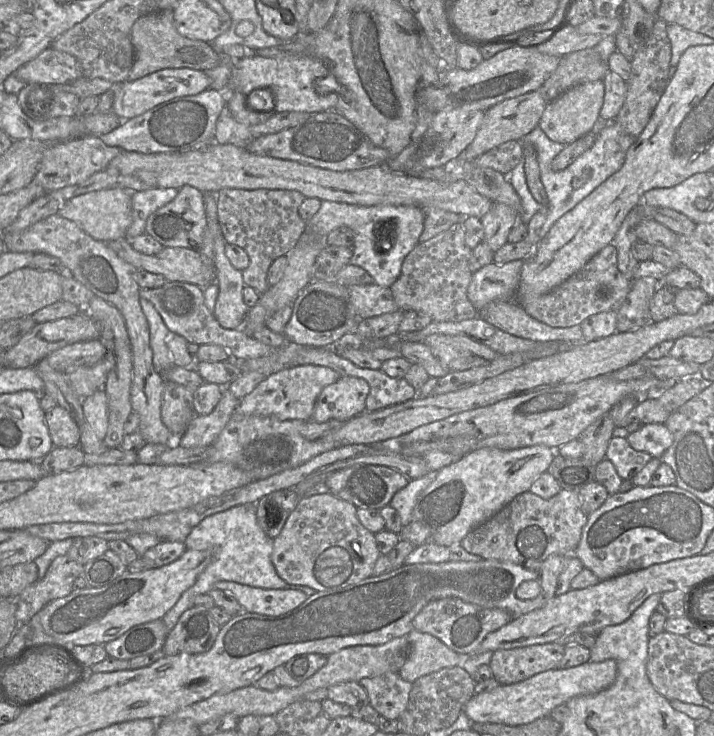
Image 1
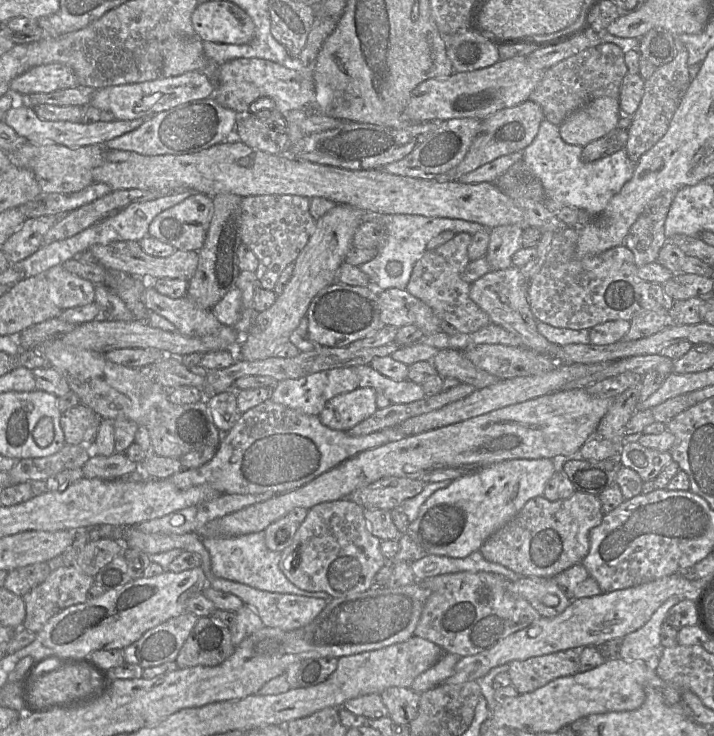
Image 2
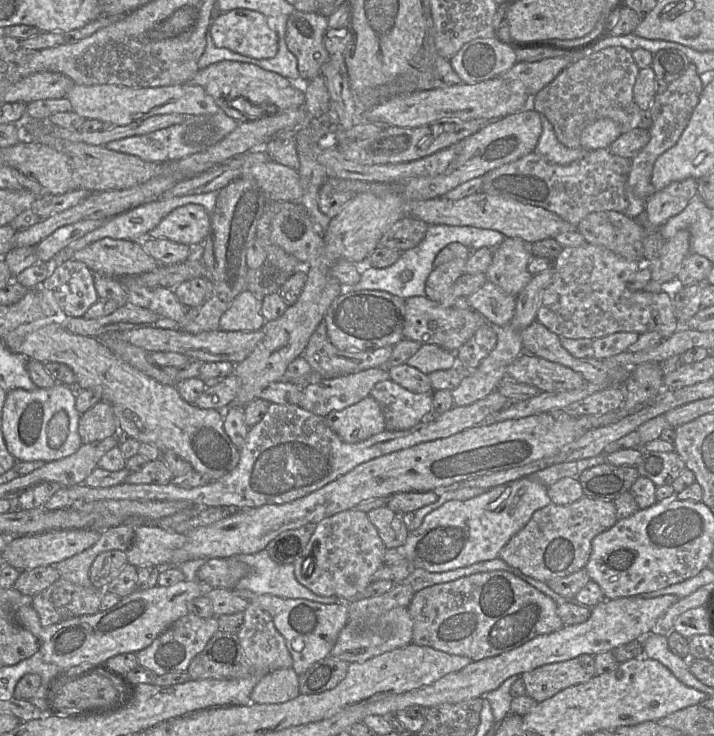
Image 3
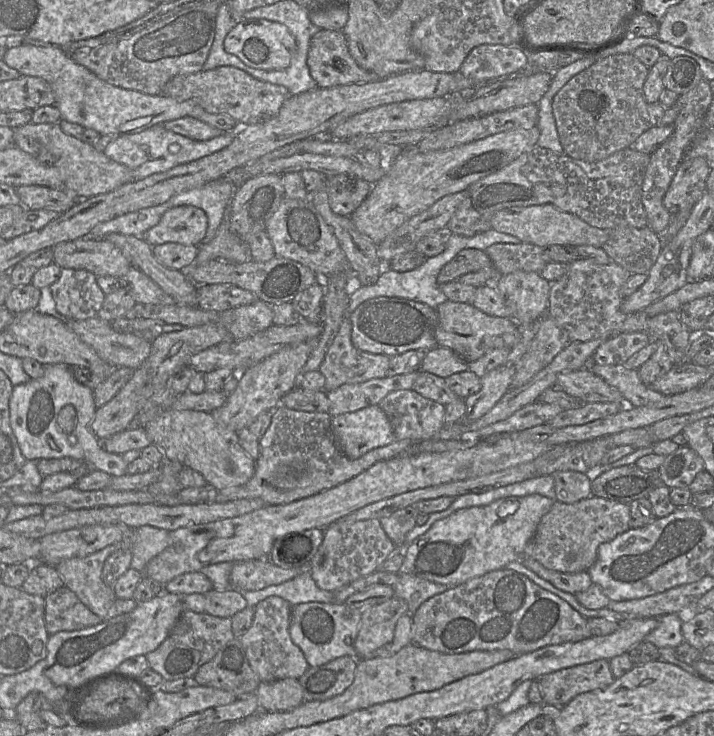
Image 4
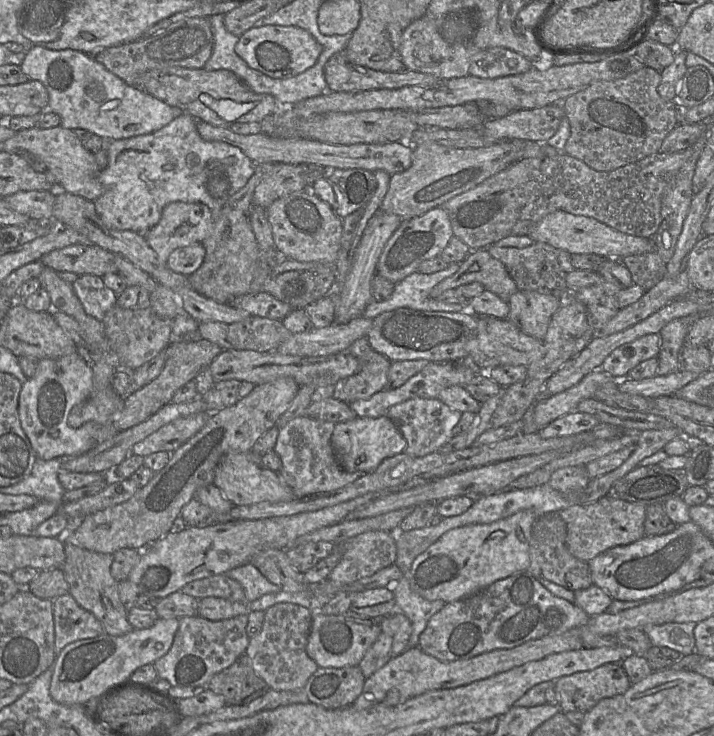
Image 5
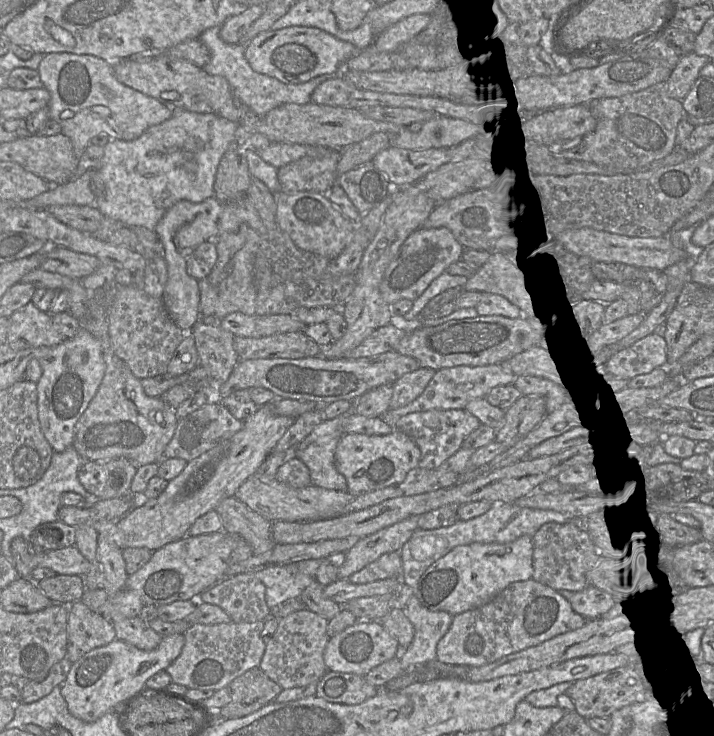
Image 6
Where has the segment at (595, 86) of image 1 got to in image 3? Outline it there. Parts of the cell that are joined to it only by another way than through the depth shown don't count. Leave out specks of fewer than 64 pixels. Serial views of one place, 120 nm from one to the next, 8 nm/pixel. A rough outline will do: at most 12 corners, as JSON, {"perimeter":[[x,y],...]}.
{"perimeter":[[610,118],[585,127],[580,149],[608,148],[621,135]]}

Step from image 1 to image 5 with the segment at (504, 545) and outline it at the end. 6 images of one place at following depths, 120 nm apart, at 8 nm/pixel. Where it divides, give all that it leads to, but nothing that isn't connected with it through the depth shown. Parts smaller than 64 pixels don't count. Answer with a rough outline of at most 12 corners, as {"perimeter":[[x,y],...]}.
{"perimeter":[[609,496],[559,514],[587,563],[645,536],[645,506]]}

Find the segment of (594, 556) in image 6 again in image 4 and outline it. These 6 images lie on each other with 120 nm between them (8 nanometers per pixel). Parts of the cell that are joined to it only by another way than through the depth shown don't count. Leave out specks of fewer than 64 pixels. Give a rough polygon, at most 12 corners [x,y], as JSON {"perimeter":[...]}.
{"perimeter":[[532,557],[521,562],[538,576],[575,595],[593,584],[588,570],[575,573],[545,568]]}

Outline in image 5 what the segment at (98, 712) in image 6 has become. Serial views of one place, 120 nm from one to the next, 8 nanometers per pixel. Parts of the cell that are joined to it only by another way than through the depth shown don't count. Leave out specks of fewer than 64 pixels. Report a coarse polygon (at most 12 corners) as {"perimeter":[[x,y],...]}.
{"perimeter":[[178,618],[66,645],[52,698],[89,713],[167,654]]}

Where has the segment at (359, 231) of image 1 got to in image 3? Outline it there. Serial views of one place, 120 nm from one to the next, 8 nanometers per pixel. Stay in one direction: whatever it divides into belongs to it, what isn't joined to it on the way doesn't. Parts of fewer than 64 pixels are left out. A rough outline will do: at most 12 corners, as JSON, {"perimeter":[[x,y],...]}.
{"perimeter":[[428,225],[424,239],[387,268],[361,267],[349,290],[425,296],[437,254],[450,243],[496,248],[505,235]]}

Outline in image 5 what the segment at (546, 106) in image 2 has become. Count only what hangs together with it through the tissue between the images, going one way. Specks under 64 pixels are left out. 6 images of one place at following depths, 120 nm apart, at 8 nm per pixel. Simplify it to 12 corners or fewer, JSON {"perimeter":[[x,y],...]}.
{"perimeter":[[645,66],[561,102],[563,152],[611,171],[660,152],[674,100]]}

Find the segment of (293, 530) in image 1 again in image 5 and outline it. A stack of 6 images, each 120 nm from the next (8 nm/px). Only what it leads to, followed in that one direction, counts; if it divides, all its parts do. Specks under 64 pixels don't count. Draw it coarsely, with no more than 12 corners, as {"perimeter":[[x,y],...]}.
{"perimeter":[[365,532],[335,545],[339,584],[395,564],[396,535]]}

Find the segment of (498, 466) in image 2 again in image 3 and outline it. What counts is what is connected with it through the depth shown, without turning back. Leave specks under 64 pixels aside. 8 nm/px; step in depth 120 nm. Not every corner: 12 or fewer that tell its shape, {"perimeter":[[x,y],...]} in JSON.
{"perimeter":[[528,477],[447,501],[409,531],[415,569],[495,559],[548,488]]}

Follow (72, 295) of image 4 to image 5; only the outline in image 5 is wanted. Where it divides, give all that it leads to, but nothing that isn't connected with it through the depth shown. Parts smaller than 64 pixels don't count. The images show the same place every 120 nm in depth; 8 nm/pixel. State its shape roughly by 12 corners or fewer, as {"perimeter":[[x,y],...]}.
{"perimeter":[[79,275],[71,285],[85,312],[99,321],[117,294],[100,276]]}

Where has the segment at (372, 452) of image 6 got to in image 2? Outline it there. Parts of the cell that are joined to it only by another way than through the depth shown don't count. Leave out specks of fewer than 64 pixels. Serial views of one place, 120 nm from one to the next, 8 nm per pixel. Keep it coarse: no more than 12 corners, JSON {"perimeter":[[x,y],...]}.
{"perimeter":[[374,390],[331,398],[318,417],[347,433],[377,410]]}

